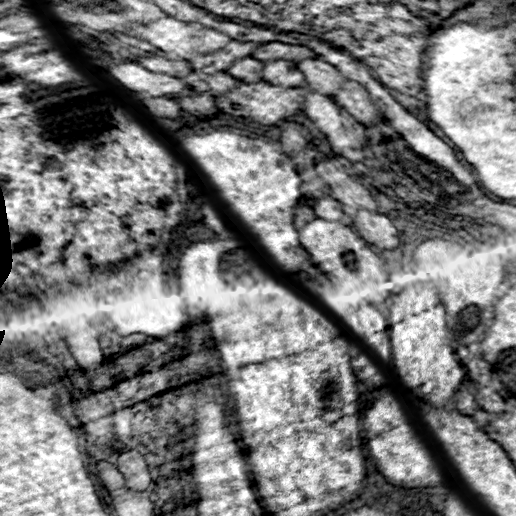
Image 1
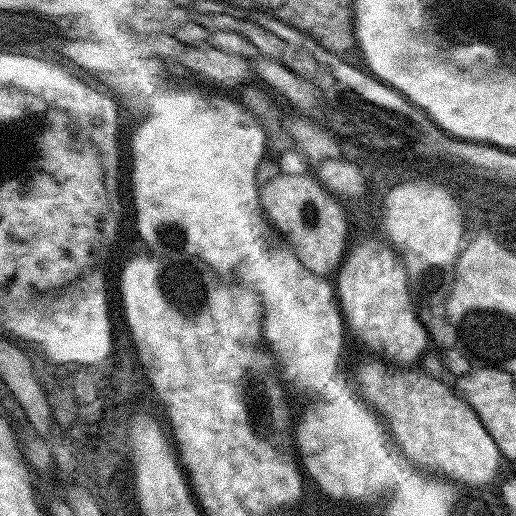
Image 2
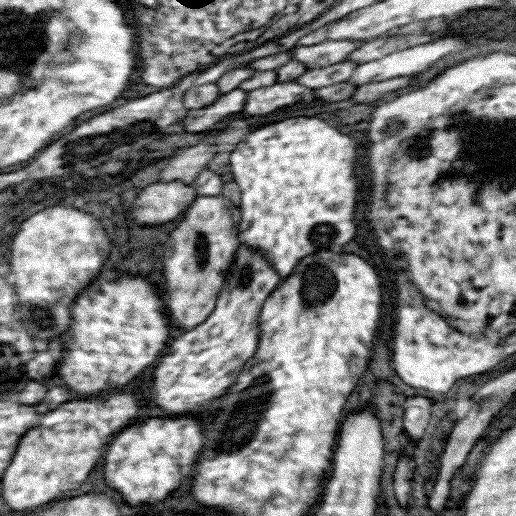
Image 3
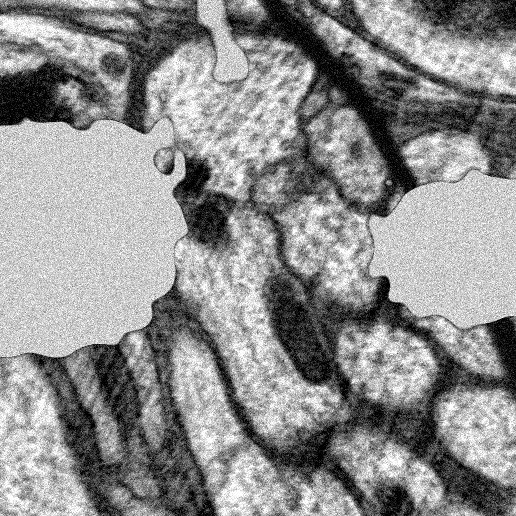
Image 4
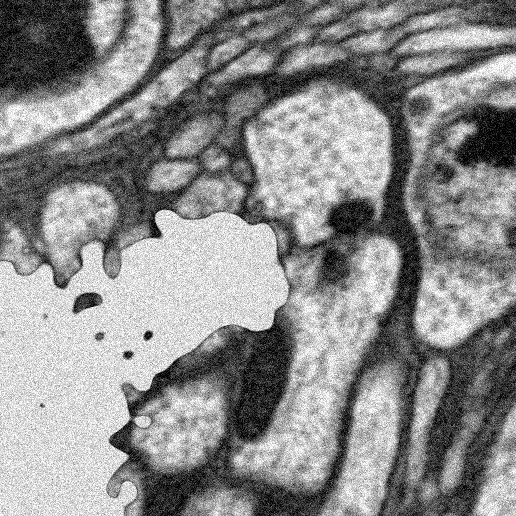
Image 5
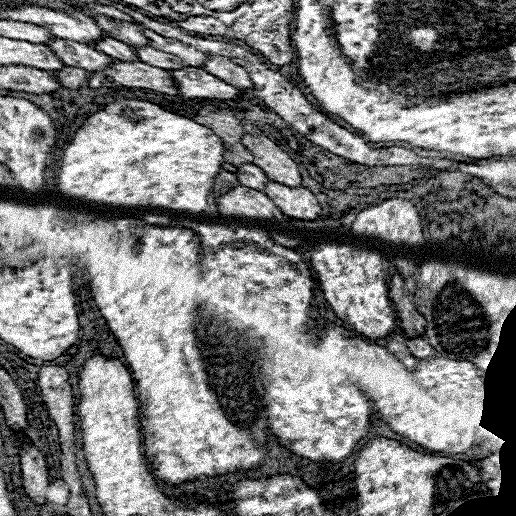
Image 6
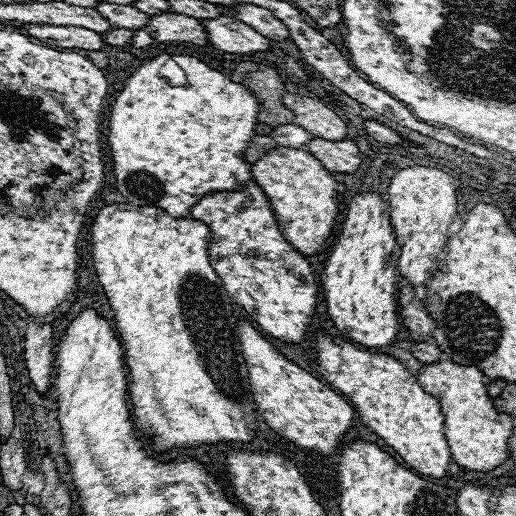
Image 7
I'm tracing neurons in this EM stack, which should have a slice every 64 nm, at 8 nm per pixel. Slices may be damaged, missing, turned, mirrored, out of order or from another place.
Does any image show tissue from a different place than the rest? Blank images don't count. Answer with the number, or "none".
none

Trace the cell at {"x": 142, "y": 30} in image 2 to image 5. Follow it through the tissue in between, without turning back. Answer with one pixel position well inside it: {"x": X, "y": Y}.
{"x": 367, "y": 19}

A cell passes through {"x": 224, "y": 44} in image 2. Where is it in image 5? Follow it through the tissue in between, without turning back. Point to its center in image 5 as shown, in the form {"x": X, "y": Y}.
{"x": 302, "y": 35}

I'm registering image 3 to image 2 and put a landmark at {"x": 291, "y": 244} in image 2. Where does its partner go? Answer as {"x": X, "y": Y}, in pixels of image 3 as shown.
{"x": 221, "y": 290}

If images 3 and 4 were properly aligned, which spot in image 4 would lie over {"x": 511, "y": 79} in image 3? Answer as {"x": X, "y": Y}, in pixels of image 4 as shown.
{"x": 0, "y": 37}

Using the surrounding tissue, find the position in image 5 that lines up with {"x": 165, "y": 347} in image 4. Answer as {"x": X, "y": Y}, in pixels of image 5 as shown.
{"x": 402, "y": 392}

